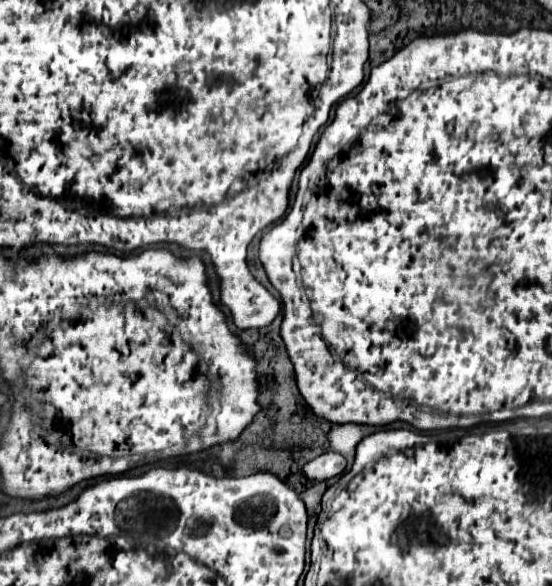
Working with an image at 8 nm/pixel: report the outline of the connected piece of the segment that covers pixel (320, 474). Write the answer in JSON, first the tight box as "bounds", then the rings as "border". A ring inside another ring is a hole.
{"bounds":[302,451,346,483],"border":[[[328,451],[312,459],[310,463],[306,463],[302,467],[302,475],[312,483],[322,483],[322,481],[330,481],[332,477],[342,475],[344,469],[346,469],[346,459],[334,451]]]}

